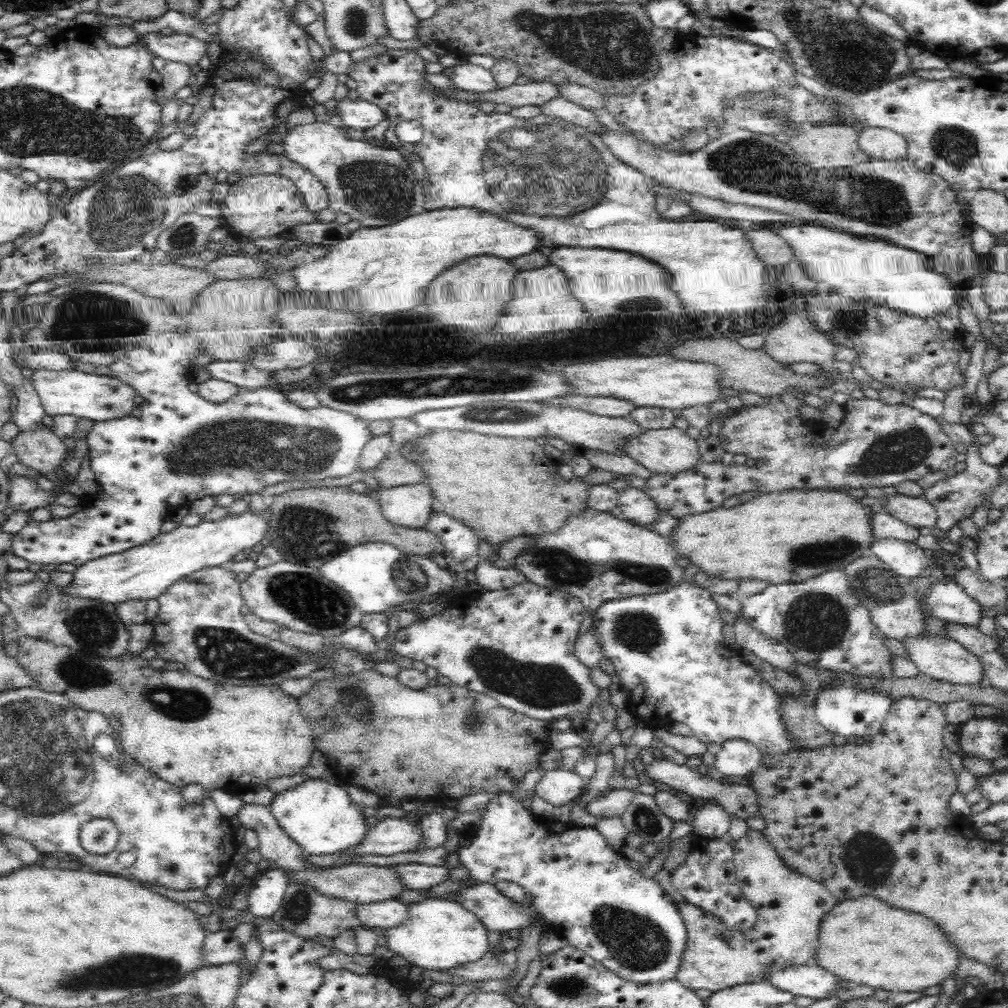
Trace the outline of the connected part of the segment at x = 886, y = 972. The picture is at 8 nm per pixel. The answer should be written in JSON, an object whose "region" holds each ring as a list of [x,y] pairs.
{"region":[[[871,895],[860,896],[860,898],[849,899],[848,901],[838,901],[838,904],[826,913],[819,924],[819,936],[818,942],[815,946],[815,962],[820,968],[827,970],[830,974],[834,974],[835,978],[838,978],[846,985],[856,986],[870,986],[870,988],[882,988],[882,990],[893,990],[900,992],[917,992],[922,988],[928,988],[928,986],[934,986],[934,984],[940,985],[942,980],[956,968],[956,962],[958,962],[958,947],[951,946],[947,935],[943,934],[943,931],[939,929],[939,926],[935,925],[930,919],[919,914],[912,913],[911,911],[898,910],[895,907],[890,907],[887,903],[880,901],[878,898],[874,898]]]}

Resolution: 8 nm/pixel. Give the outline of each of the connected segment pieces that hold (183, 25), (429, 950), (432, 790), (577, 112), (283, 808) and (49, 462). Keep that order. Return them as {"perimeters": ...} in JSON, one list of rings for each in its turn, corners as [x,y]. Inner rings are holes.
{"perimeters":[[[[168,10],[154,21],[147,22],[141,20],[131,27],[140,36],[151,32],[159,32],[163,28],[170,27],[175,33],[186,34],[205,43],[211,43],[212,45],[218,45],[223,48],[223,42],[220,42],[218,34],[207,33],[205,28],[202,27],[201,23],[194,16],[185,12],[178,12],[177,10]]],[[[426,897],[421,902],[412,902],[407,905],[406,916],[401,923],[384,929],[385,950],[390,950],[395,956],[402,956],[408,960],[416,970],[431,968],[442,970],[455,968],[456,965],[467,964],[467,962],[478,960],[484,956],[487,946],[486,929],[482,922],[476,918],[471,911],[448,899]]],[[[365,671],[354,675],[336,676],[332,679],[325,679],[316,682],[315,686],[301,698],[297,699],[303,717],[306,719],[310,730],[314,746],[326,755],[329,769],[336,773],[341,782],[348,782],[350,785],[360,787],[376,794],[383,802],[400,802],[406,796],[417,796],[420,799],[430,799],[434,796],[449,796],[450,799],[459,799],[468,794],[478,794],[478,792],[497,793],[504,791],[512,793],[514,788],[520,786],[524,776],[539,766],[540,756],[544,752],[544,740],[548,740],[550,726],[546,728],[546,721],[530,718],[526,714],[516,714],[514,710],[508,710],[496,703],[495,699],[487,695],[476,694],[466,688],[449,684],[447,687],[440,685],[427,687],[420,691],[414,691],[402,685],[397,678],[390,678],[379,674],[377,671]]],[[[560,95],[550,97],[535,107],[540,109],[540,114],[545,114],[546,116],[562,119],[578,125],[584,128],[588,134],[606,127],[602,125],[602,123],[599,123],[588,109],[570,102]]],[[[300,778],[295,785],[277,792],[269,809],[278,826],[304,850],[304,854],[340,854],[358,845],[370,828],[364,825],[361,809],[350,801],[340,783],[332,784],[321,778]]],[[[43,425],[28,432],[19,431],[10,443],[20,466],[34,468],[48,477],[53,477],[52,469],[67,458],[64,443]]]]}

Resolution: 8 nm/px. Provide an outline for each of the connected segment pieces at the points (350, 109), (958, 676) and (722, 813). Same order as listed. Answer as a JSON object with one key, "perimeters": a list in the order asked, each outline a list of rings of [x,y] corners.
{"perimeters":[[[[346,96],[337,101],[335,106],[337,113],[335,121],[354,130],[366,130],[377,122],[383,120],[386,114],[379,106],[362,100],[360,97],[354,99]]],[[[920,634],[901,640],[904,652],[908,660],[914,664],[920,674],[931,676],[936,680],[946,681],[950,684],[986,684],[984,678],[984,666],[972,652],[966,651],[958,642],[950,641],[941,636]]],[[[709,801],[697,808],[690,825],[690,837],[699,836],[707,839],[720,839],[729,827],[728,813],[720,803]]]]}

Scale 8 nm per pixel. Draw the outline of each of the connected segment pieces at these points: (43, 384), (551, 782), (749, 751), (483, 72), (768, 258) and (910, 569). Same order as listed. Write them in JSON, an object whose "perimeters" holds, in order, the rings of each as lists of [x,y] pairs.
{"perimeters":[[[[40,369],[33,370],[30,379],[43,411],[53,417],[72,415],[101,422],[126,416],[136,406],[132,402],[135,391],[116,376],[105,377],[77,370]]],[[[559,768],[544,771],[542,778],[534,786],[534,792],[548,804],[562,806],[579,796],[581,788],[582,778],[577,773]]],[[[731,738],[721,744],[712,768],[722,777],[747,777],[760,762],[760,749],[744,738]]],[[[468,62],[455,64],[444,67],[439,73],[446,76],[456,89],[476,93],[498,89],[495,88],[489,71],[476,64]]],[[[748,230],[743,232],[747,242],[751,243],[751,249],[755,251],[755,257],[764,266],[769,268],[782,268],[793,259],[791,248],[772,230]]],[[[894,538],[873,539],[869,546],[884,564],[887,564],[896,574],[906,578],[918,578],[932,563],[928,552],[912,541]]]]}

